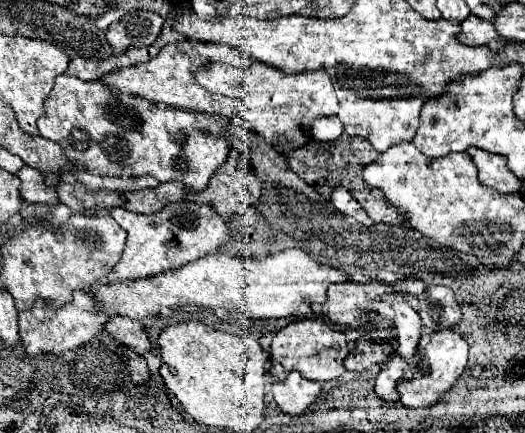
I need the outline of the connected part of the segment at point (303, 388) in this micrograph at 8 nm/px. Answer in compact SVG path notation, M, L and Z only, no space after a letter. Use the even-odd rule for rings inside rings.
M291 373L285 383L273 381L273 395L279 409L285 415L303 415L313 409L313 405L323 395L323 385L303 379L297 373Z

